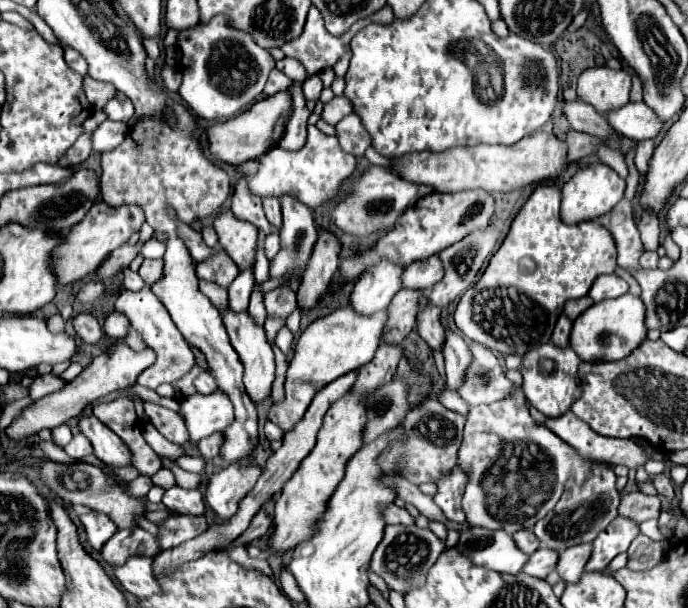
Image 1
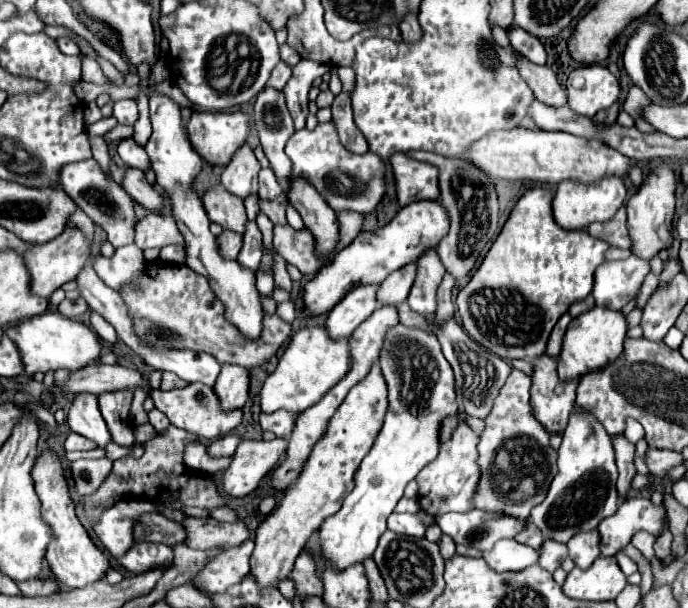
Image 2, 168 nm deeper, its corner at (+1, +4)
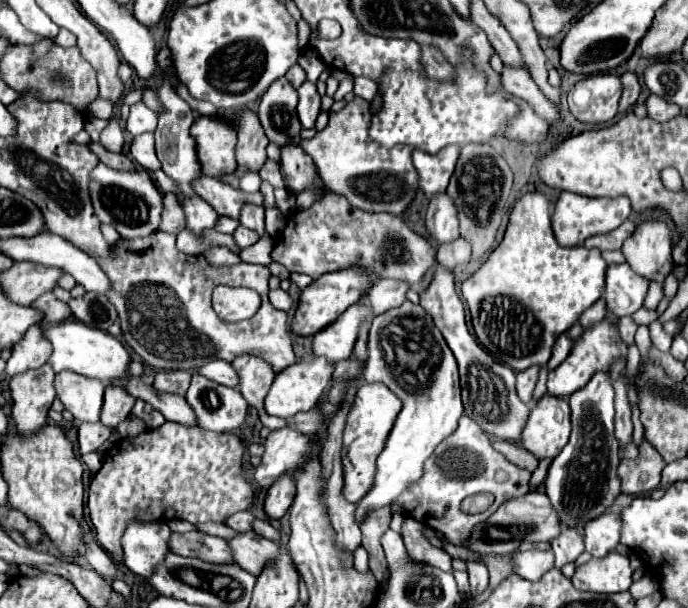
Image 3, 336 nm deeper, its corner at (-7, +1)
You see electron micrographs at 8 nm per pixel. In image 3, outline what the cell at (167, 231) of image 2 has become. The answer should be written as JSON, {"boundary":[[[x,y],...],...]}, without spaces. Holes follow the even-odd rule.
{"boundary":[[[165,193],[165,213],[163,213],[159,229],[169,233],[179,233],[181,229],[185,229],[185,213],[175,193]]]}

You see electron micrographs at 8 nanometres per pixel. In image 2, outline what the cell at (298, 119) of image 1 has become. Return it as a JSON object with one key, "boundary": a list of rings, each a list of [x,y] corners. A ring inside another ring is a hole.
{"boundary":[[[301,60],[297,66],[293,66],[293,76],[285,84],[283,94],[287,100],[287,108],[291,112],[291,118],[295,122],[295,130],[305,128],[305,118],[309,114],[307,94],[313,80],[327,72],[329,72],[329,66],[319,64],[319,62],[309,62],[309,60]]]}

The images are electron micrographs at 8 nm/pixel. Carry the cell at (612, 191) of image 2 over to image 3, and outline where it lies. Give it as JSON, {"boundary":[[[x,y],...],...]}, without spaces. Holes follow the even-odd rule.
{"boundary":[[[561,191],[559,199],[555,203],[553,217],[551,217],[551,227],[553,227],[555,239],[559,245],[579,247],[579,245],[583,245],[583,241],[587,237],[603,235],[603,233],[617,229],[629,217],[629,213],[631,213],[629,199],[591,199],[591,197],[583,197],[577,193]]]}

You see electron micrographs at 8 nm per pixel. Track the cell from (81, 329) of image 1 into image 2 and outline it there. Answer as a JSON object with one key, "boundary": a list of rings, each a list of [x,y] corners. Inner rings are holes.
{"boundary":[[[77,298],[77,300],[63,300],[61,304],[59,304],[59,308],[57,308],[63,316],[67,316],[67,318],[79,318],[83,312],[89,312],[89,306],[87,306],[87,302],[83,300],[83,298]]]}

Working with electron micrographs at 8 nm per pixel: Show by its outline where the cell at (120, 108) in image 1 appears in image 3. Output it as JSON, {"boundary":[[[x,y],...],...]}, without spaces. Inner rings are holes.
{"boundary":[[[135,103],[131,105],[131,113],[127,119],[127,131],[131,135],[141,135],[141,133],[153,133],[157,127],[157,115],[145,105],[145,103]]]}

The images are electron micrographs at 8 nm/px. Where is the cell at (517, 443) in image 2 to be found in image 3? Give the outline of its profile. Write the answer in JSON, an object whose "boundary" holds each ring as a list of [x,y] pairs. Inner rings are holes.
{"boundary":[[[533,365],[533,367],[517,373],[517,393],[519,393],[521,401],[525,401],[527,405],[531,405],[531,395],[533,395],[533,389],[535,389],[541,369],[543,369],[541,365]]]}

